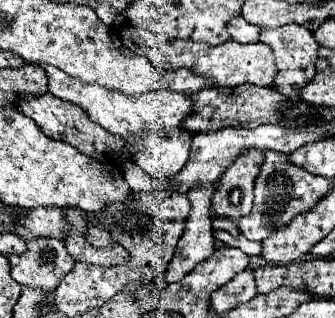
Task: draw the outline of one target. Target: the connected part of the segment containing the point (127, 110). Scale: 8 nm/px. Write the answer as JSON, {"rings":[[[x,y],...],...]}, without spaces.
{"rings":[[[42,64],[40,66],[47,73],[48,89],[52,95],[82,107],[84,113],[88,115],[88,119],[96,121],[106,131],[122,135],[122,137],[124,137],[124,133],[142,133],[144,131],[144,137],[140,141],[140,149],[138,149],[134,161],[150,177],[170,181],[186,165],[188,153],[190,153],[190,133],[184,133],[181,127],[184,117],[192,111],[192,103],[188,103],[188,99],[182,93],[159,90],[148,91],[144,95],[124,95],[120,91],[112,91],[106,87],[76,81],[74,77],[70,77],[51,65]]]}

